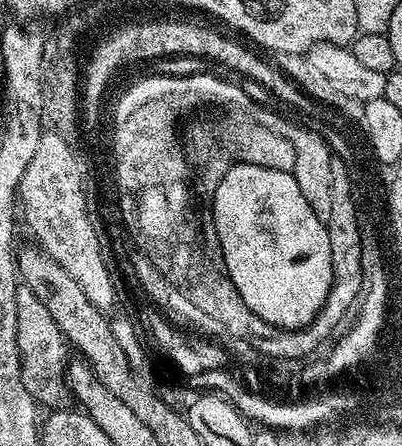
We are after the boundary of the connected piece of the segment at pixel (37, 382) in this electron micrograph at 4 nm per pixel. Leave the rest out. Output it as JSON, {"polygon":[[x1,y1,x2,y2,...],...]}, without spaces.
{"polygon":[[18,287,17,306,19,312,19,354,23,370,23,386,27,386,27,394,36,400,45,410,65,410,70,407,71,393,67,379,67,369,71,363,70,345,55,318,43,306,32,288]]}

